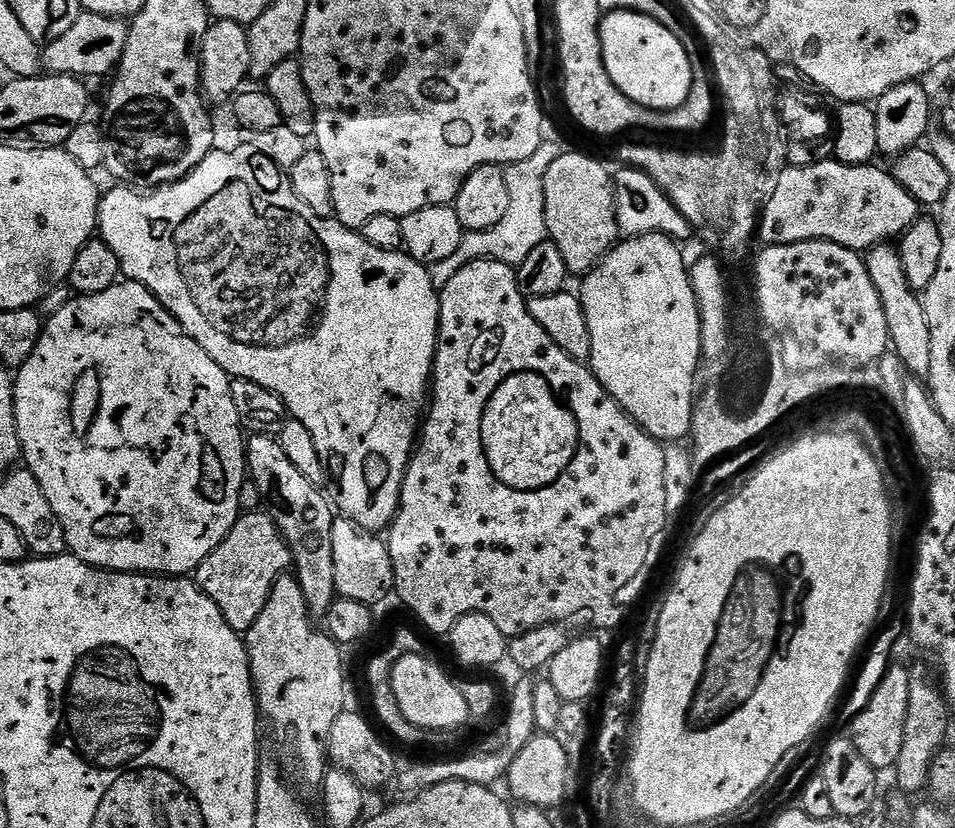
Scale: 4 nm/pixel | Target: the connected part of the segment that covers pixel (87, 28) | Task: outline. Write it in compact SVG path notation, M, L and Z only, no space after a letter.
M81 11L74 26L70 26L70 30L62 34L62 38L47 41L42 52L42 64L45 69L58 76L107 77L119 65L127 41L128 24L123 19Z

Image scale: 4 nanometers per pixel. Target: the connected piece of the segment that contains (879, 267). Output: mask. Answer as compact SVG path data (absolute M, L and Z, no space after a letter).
M881 242L868 249L864 256L864 265L874 282L874 290L878 290L878 298L886 314L891 351L899 357L908 372L912 371L909 373L913 377L927 377L930 370L930 322L926 322L926 310L921 297L906 280L906 270L902 270L899 251L891 243Z

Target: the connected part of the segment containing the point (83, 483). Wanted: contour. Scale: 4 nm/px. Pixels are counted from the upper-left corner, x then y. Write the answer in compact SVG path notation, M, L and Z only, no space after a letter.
M118 282L114 286L110 286L110 290L102 290L93 296L77 295L72 299L76 300L62 305L49 320L47 317L44 324L44 332L38 338L38 346L34 346L34 354L30 354L30 358L26 358L26 362L14 376L16 382L14 410L18 414L18 438L22 442L23 463L28 471L34 474L34 478L38 478L38 486L42 486L42 494L46 494L46 499L50 501L50 506L54 506L54 514L58 514L58 522L62 522L62 530L66 534L68 552L71 555L86 561L93 568L107 568L110 572L142 572L162 576L187 577L189 574L195 573L197 566L228 537L230 530L236 525L237 520L242 515L242 511L239 508L239 494L246 479L246 473L244 473L246 432L241 427L237 407L234 406L233 395L231 394L232 380L222 370L222 366L218 366L218 362L214 362L214 358L210 358L210 354L206 354L206 350L202 350L202 346L198 346L198 342L194 342L194 338L190 338L190 334L186 334L186 330L182 330L180 323L164 309L154 293L146 290L146 286L131 282Z

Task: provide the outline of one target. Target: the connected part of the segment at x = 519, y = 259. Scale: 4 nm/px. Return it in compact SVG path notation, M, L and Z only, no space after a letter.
M548 138L538 146L538 150L534 150L534 154L530 154L530 158L522 158L522 162L514 162L503 169L510 194L510 206L507 207L506 214L492 229L465 231L458 250L450 258L431 265L432 281L436 283L437 289L444 288L446 282L450 282L450 278L454 278L454 274L462 270L462 266L466 266L469 260L501 260L504 264L519 266L526 262L527 256L534 251L534 246L548 239L544 183L546 170L550 170L550 162L554 162L554 158L558 158L561 151L561 145L556 145L552 138Z

